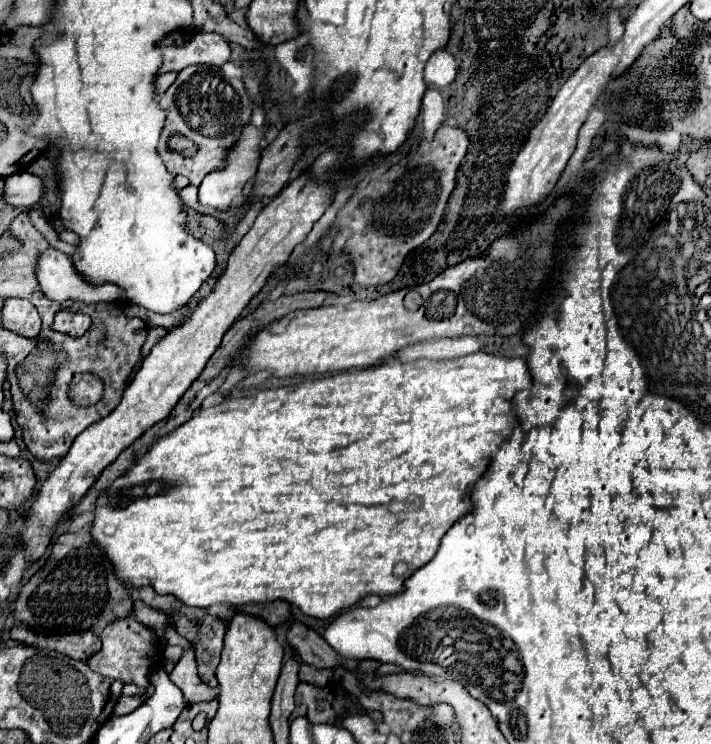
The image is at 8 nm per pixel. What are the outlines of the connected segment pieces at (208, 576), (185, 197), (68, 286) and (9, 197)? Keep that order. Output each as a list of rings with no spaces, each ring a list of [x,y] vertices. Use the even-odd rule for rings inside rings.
[[[478,351],[444,361],[408,359],[402,363],[397,354],[376,367],[352,369],[320,379],[304,379],[298,385],[258,391],[254,397],[224,399],[220,405],[198,409],[190,421],[164,435],[164,439],[158,439],[148,449],[144,459],[136,461],[136,467],[110,485],[110,489],[96,503],[92,537],[112,561],[116,575],[124,583],[128,581],[132,589],[148,583],[160,595],[172,593],[186,605],[204,609],[214,603],[244,605],[264,603],[266,599],[286,599],[310,617],[334,617],[336,613],[356,605],[366,595],[374,593],[380,597],[392,597],[402,593],[406,577],[436,555],[444,533],[462,515],[472,511],[472,489],[488,471],[496,449],[500,449],[500,445],[520,427],[520,421],[512,409],[514,395],[520,391],[532,391],[532,387],[534,381],[526,357],[504,357]],[[400,561],[408,565],[408,571],[406,575],[396,577],[392,569]]]
[[[192,185],[184,187],[184,189],[180,191],[180,199],[182,199],[182,203],[184,203],[186,207],[190,207],[190,209],[194,209],[194,211],[198,211],[198,213],[204,213],[204,211],[206,211],[206,209],[198,203],[198,187],[192,187]]]
[[[48,249],[38,257],[36,265],[36,277],[40,283],[40,289],[46,297],[54,301],[84,301],[84,303],[116,302],[126,298],[125,291],[112,283],[92,285],[90,281],[84,281],[80,273],[76,273],[76,267],[72,265],[72,259],[60,251]]]
[[[26,171],[14,173],[6,177],[6,195],[4,201],[10,205],[38,205],[40,197],[44,195],[44,181],[38,175],[30,175]]]

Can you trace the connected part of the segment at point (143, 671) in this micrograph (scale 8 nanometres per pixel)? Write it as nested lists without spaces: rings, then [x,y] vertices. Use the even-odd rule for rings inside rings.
[[[128,615],[120,621],[112,621],[104,627],[104,631],[100,635],[102,649],[100,649],[100,653],[92,655],[86,663],[92,671],[96,671],[104,677],[112,677],[122,683],[134,683],[134,685],[146,689],[146,687],[150,687],[150,673],[158,665],[158,661],[154,657],[156,639],[158,639],[158,635],[152,627],[146,627],[140,621],[136,621],[134,615]]]

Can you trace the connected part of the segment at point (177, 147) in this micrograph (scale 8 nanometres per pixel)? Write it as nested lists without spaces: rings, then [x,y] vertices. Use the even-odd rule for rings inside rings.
[[[174,133],[168,139],[168,147],[174,153],[184,153],[184,157],[188,157],[188,153],[196,153],[196,145],[192,145],[192,141],[188,141],[188,137],[180,137],[180,133]]]

